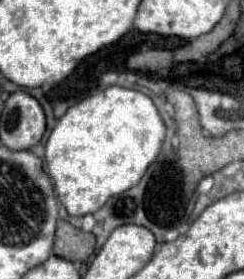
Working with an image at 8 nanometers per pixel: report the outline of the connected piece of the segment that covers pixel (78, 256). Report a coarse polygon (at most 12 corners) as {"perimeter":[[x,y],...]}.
{"perimeter":[[68,221],[56,229],[54,255],[86,263],[94,253],[92,233]]}

